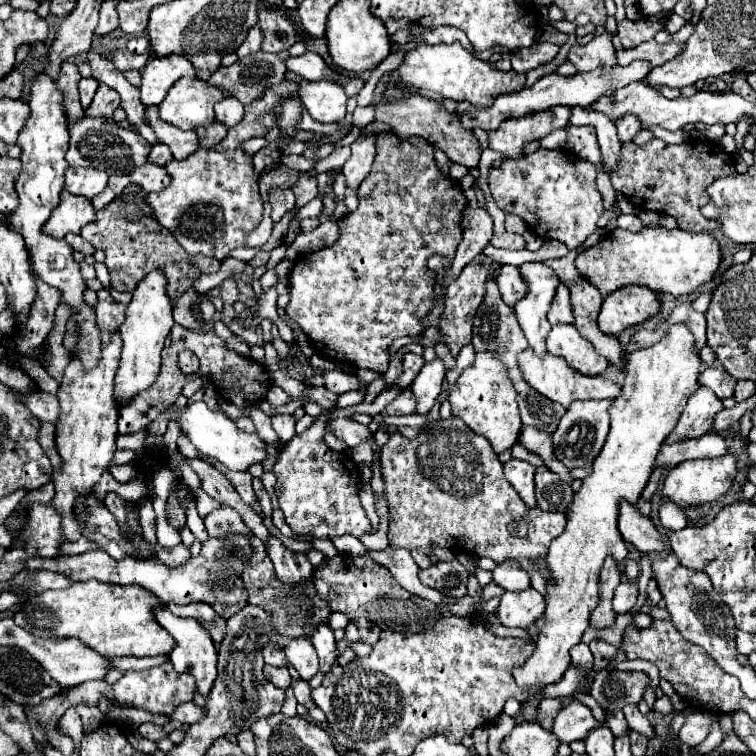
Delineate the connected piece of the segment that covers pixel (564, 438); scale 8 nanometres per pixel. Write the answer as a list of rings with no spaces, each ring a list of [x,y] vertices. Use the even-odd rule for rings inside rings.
[[[575,400],[561,418],[553,434],[553,452],[557,460],[561,460],[569,470],[589,466],[601,452],[609,432],[609,414],[607,414],[609,406],[611,400]]]

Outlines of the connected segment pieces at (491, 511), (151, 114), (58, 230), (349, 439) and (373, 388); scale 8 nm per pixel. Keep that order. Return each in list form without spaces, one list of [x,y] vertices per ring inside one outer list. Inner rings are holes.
[[[459,418],[447,420],[447,448],[441,450],[439,432],[425,430],[415,440],[393,432],[389,442],[381,450],[381,476],[385,482],[385,494],[391,508],[391,522],[389,522],[389,542],[393,548],[421,548],[425,554],[431,554],[433,542],[445,548],[457,548],[461,552],[469,552],[479,558],[491,558],[497,564],[505,562],[507,558],[517,560],[525,570],[531,570],[531,560],[545,560],[545,550],[549,548],[551,540],[563,534],[565,530],[565,514],[561,512],[545,512],[529,510],[521,496],[509,486],[503,476],[503,464],[499,462],[497,454],[489,446],[485,438],[471,434],[467,426],[461,424]],[[529,516],[529,534],[525,538],[513,536],[507,526],[511,520],[519,520]]]
[[[147,106],[145,122],[153,128],[159,142],[167,144],[171,148],[171,154],[175,160],[183,160],[183,156],[189,156],[197,150],[197,134],[193,130],[181,130],[173,124],[167,124],[159,118],[157,106]]]
[[[63,190],[59,206],[53,210],[43,230],[53,238],[63,238],[69,232],[79,234],[81,228],[93,220],[95,220],[93,204],[87,198],[81,198]]]
[[[333,418],[329,422],[329,426],[331,426],[331,432],[337,438],[341,438],[349,448],[355,448],[361,440],[371,438],[369,428],[359,424],[359,422],[355,422],[355,420],[351,420],[351,418]]]
[[[377,376],[371,384],[369,384],[369,388],[367,388],[367,396],[365,396],[365,402],[369,404],[369,402],[373,402],[373,398],[377,396],[377,394],[381,394],[381,390],[385,388],[385,378],[383,376]]]

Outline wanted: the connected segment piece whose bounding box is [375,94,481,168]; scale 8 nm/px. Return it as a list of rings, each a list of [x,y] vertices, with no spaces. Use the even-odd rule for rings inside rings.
[[[413,94],[407,100],[395,100],[395,102],[381,100],[381,104],[377,106],[377,112],[375,112],[375,120],[391,124],[393,132],[401,140],[407,140],[409,136],[427,138],[435,148],[443,150],[451,162],[463,164],[467,168],[475,168],[479,164],[481,146],[479,146],[477,138],[473,136],[473,130],[463,128],[461,120],[459,120],[459,114],[449,112],[447,108],[439,106],[439,102],[435,102],[431,98],[425,98],[421,94]]]

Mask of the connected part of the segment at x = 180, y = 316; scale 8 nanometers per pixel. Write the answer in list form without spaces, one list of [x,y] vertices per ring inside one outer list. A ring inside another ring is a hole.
[[[189,288],[179,300],[175,300],[175,308],[173,308],[173,316],[175,316],[175,322],[177,324],[181,324],[183,328],[191,328],[193,332],[207,332],[207,330],[211,330],[211,326],[209,324],[199,324],[195,318],[193,318],[193,314],[189,312],[189,306],[197,300],[197,292],[193,290],[193,288]]]

